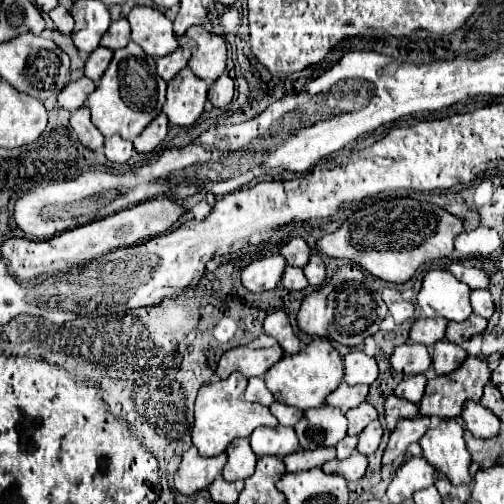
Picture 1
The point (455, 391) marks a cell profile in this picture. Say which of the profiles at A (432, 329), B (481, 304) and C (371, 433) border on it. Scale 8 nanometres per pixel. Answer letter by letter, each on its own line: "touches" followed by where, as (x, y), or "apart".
A: apart
B: apart
C: apart

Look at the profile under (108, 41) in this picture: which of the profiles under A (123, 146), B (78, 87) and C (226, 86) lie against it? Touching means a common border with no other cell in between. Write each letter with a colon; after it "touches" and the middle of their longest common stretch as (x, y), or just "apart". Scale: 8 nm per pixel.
A: apart
B: apart
C: apart

